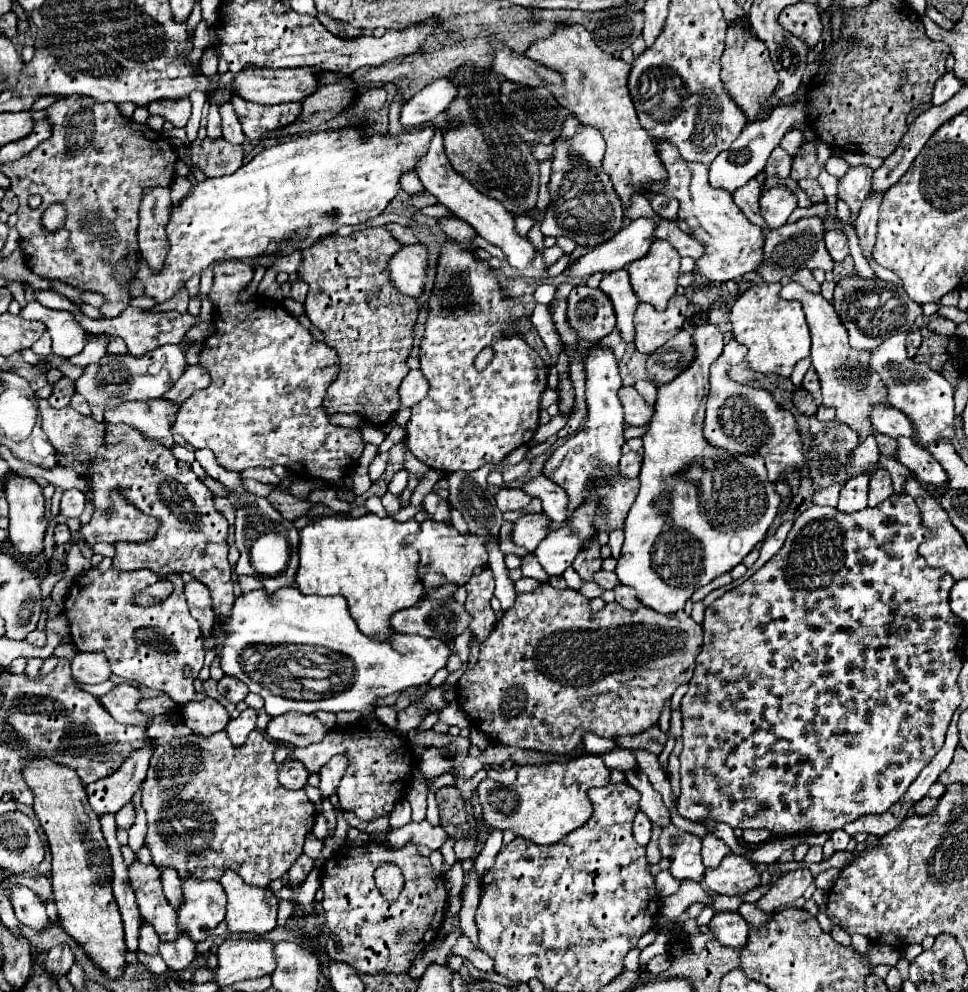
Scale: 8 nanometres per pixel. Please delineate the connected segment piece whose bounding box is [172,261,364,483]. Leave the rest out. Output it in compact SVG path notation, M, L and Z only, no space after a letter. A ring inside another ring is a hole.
M222 261L222 265L216 265L214 267L214 287L212 291L208 293L208 297L212 299L212 303L216 305L216 319L214 319L214 325L216 325L216 331L206 339L204 347L202 347L202 353L200 353L200 365L210 373L212 377L212 383L210 387L206 387L204 391L200 393L194 393L192 397L188 397L184 403L182 403L182 409L178 411L178 417L176 417L176 423L174 423L174 431L178 435L182 435L186 439L188 445L192 445L194 449L210 449L216 457L216 461L224 467L224 469L230 469L230 471L244 471L244 469L250 469L250 467L268 467L272 469L274 465L282 465L294 473L304 473L304 475L310 475L310 477L322 477L326 481L332 481L332 483L338 483L338 479L342 479L348 471L344 471L346 467L354 465L358 461L358 457L362 455L364 451L364 439L362 439L362 433L360 429L348 429L348 427L340 427L340 425L332 425L328 421L328 413L324 409L324 395L330 387L330 383L336 379L338 375L338 355L322 341L316 341L308 329L304 329L288 311L284 311L278 303L270 303L270 299L254 299L254 301L248 301L248 303L240 303L238 301L238 293L242 291L242 287L246 287L250 281L252 281L252 273L254 269L248 265L248 263L238 263L238 261Z

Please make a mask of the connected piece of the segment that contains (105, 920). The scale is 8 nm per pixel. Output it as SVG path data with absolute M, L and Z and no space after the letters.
M48 757L24 761L22 777L34 795L34 813L46 833L52 853L52 889L60 925L74 937L92 961L108 975L122 975L126 945L118 905L112 897L110 877L112 861L106 839L100 831L98 815L92 811L78 773L66 765L58 765Z

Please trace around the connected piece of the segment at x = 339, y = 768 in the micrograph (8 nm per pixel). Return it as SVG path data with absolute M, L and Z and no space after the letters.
M334 755L332 761L328 761L318 773L320 773L320 791L324 797L330 797L332 791L338 787L338 781L342 779L342 773L346 769L346 757Z

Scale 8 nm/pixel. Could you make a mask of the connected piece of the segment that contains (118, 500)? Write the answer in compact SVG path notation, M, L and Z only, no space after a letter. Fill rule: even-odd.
M112 493L112 505L112 515L94 511L90 523L80 529L80 535L88 545L98 541L149 544L153 540L159 528L159 521L155 517L144 515L132 505L126 505L118 493Z

